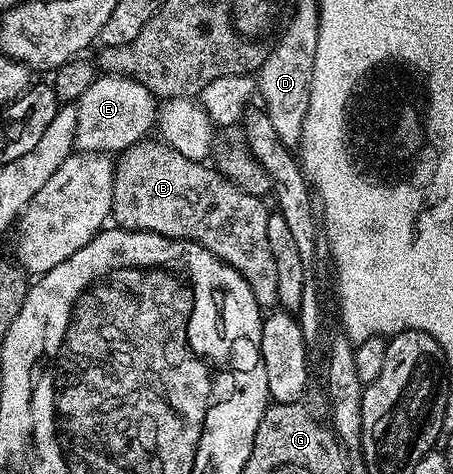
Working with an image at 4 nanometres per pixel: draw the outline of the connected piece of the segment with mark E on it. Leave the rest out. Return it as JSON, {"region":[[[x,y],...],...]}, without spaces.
{"region":[[[99,77],[90,89],[81,93],[77,104],[77,129],[76,136],[80,140],[92,139],[99,143],[98,150],[103,153],[122,153],[131,146],[133,136],[131,136],[131,126],[135,123],[136,136],[143,137],[147,130],[152,130],[157,119],[157,99],[152,95],[150,89],[144,83],[137,83],[134,79],[126,77]]]}

